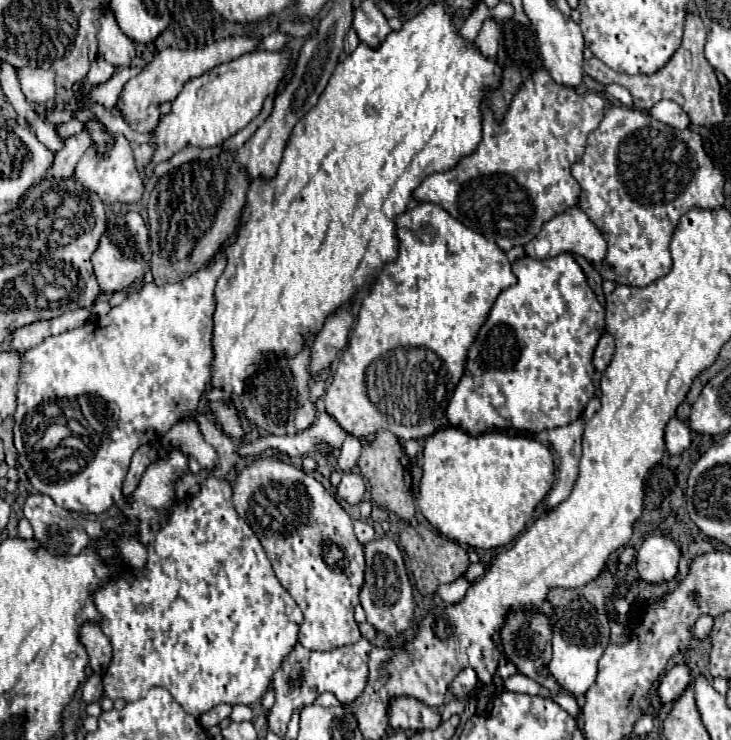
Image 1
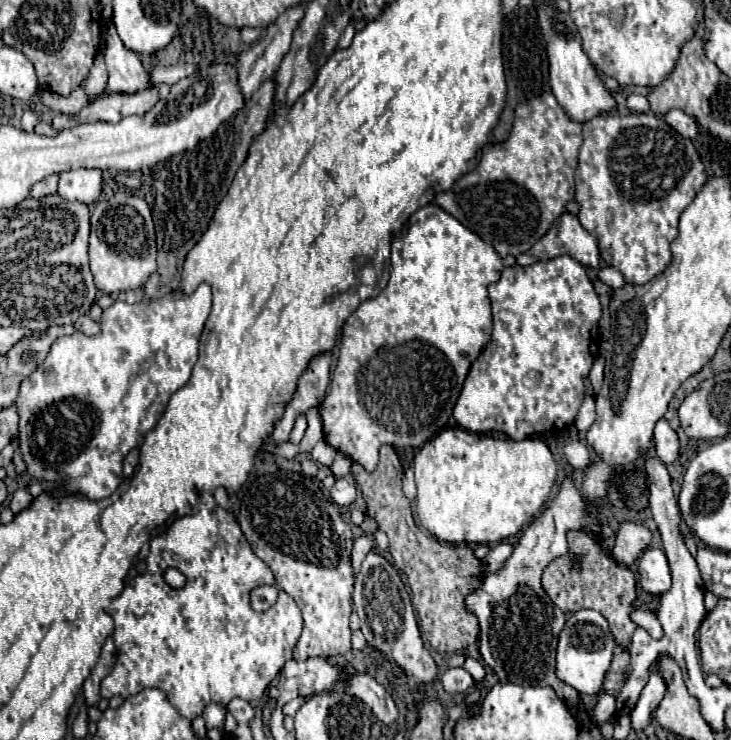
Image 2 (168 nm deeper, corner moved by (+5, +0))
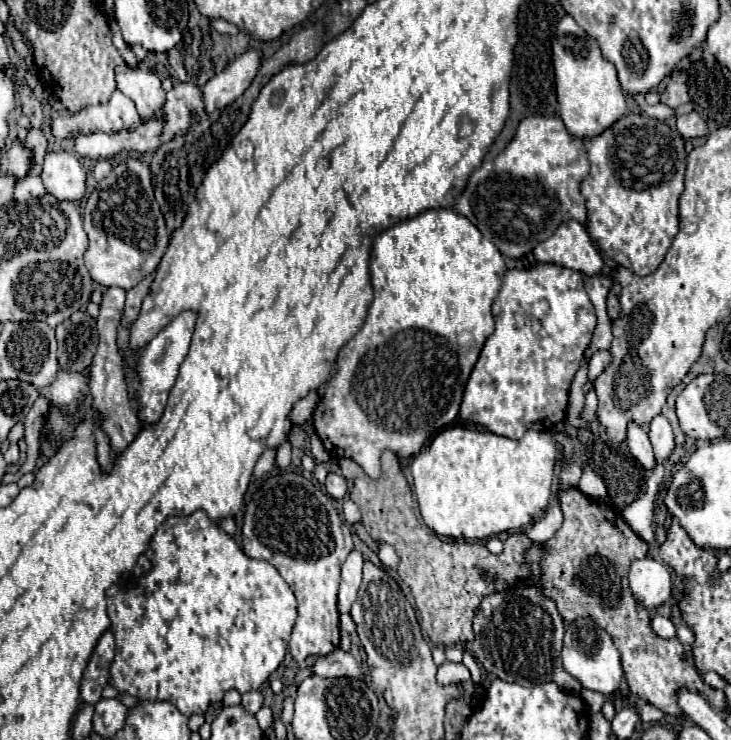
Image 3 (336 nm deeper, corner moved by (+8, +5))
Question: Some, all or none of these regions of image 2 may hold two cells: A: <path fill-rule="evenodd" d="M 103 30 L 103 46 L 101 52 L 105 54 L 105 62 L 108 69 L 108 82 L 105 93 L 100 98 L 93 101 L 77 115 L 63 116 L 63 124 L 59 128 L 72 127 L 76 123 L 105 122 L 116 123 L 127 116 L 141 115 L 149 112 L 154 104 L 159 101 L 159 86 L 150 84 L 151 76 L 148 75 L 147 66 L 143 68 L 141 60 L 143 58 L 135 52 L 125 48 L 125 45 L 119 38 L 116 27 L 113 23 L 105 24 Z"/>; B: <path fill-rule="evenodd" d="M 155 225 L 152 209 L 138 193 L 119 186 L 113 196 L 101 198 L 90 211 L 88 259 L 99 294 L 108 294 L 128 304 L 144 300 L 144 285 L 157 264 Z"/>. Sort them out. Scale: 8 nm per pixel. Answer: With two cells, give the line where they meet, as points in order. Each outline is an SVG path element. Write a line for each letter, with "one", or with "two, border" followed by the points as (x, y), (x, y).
A: two, border (151, 84), (132, 92), (105, 93)
B: two, border (143, 286), (124, 290), (117, 297)

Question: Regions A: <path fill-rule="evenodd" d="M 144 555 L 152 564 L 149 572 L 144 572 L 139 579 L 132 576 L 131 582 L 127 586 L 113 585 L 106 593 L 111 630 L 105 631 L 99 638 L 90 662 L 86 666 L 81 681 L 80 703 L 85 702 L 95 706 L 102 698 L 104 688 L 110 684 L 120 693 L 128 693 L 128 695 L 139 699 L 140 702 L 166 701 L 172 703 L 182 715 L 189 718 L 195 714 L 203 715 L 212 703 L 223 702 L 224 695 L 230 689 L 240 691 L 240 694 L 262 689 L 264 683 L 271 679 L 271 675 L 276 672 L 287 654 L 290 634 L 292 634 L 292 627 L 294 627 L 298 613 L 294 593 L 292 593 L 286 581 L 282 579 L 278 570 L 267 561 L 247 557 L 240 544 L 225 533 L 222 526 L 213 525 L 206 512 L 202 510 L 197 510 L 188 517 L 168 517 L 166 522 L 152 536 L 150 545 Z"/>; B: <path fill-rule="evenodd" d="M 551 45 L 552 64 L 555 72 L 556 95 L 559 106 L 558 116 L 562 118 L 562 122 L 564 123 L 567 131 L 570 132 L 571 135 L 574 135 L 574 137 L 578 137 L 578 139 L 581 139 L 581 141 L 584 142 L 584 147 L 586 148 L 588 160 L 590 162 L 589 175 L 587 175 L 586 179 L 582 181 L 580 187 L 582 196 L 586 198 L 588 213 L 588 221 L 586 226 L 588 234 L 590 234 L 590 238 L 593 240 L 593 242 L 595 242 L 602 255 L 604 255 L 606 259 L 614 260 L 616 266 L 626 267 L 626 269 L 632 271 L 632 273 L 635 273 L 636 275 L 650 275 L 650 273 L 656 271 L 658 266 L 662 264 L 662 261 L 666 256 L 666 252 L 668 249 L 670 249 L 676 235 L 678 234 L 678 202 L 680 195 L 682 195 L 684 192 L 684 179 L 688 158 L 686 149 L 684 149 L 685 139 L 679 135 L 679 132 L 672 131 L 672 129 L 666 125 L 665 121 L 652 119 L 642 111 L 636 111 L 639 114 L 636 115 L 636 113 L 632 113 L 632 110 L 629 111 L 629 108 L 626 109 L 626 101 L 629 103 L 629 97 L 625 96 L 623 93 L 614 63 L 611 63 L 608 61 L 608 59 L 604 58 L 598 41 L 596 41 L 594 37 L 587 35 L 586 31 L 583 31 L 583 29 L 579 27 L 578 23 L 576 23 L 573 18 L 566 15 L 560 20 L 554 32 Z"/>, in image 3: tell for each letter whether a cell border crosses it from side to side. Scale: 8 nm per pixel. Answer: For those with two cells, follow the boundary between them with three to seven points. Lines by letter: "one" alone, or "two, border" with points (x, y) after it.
A: two, border (110, 630), (114, 636), (114, 656), (110, 664), (109, 683)
B: two, border (628, 110), (599, 135), (588, 137), (584, 142)

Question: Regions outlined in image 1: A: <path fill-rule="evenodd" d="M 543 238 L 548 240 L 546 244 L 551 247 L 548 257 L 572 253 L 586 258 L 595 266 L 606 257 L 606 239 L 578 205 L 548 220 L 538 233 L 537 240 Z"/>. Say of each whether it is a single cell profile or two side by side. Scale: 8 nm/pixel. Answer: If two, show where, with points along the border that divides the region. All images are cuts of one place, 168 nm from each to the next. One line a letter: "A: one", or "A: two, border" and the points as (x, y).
A: one

